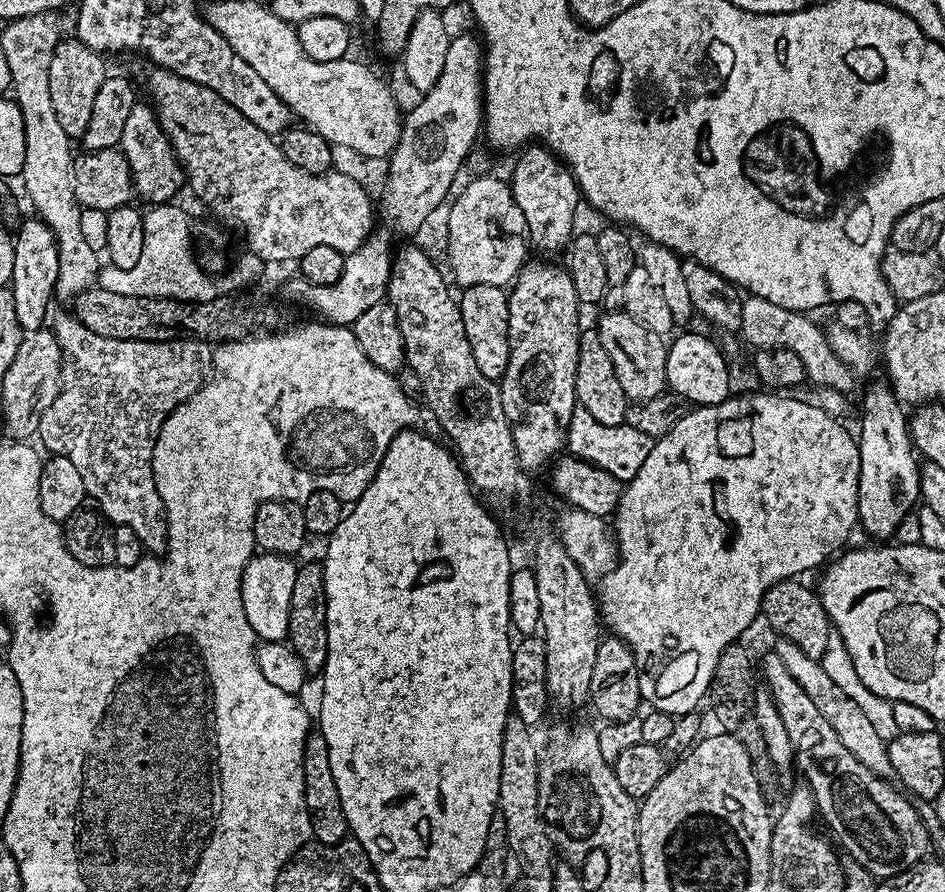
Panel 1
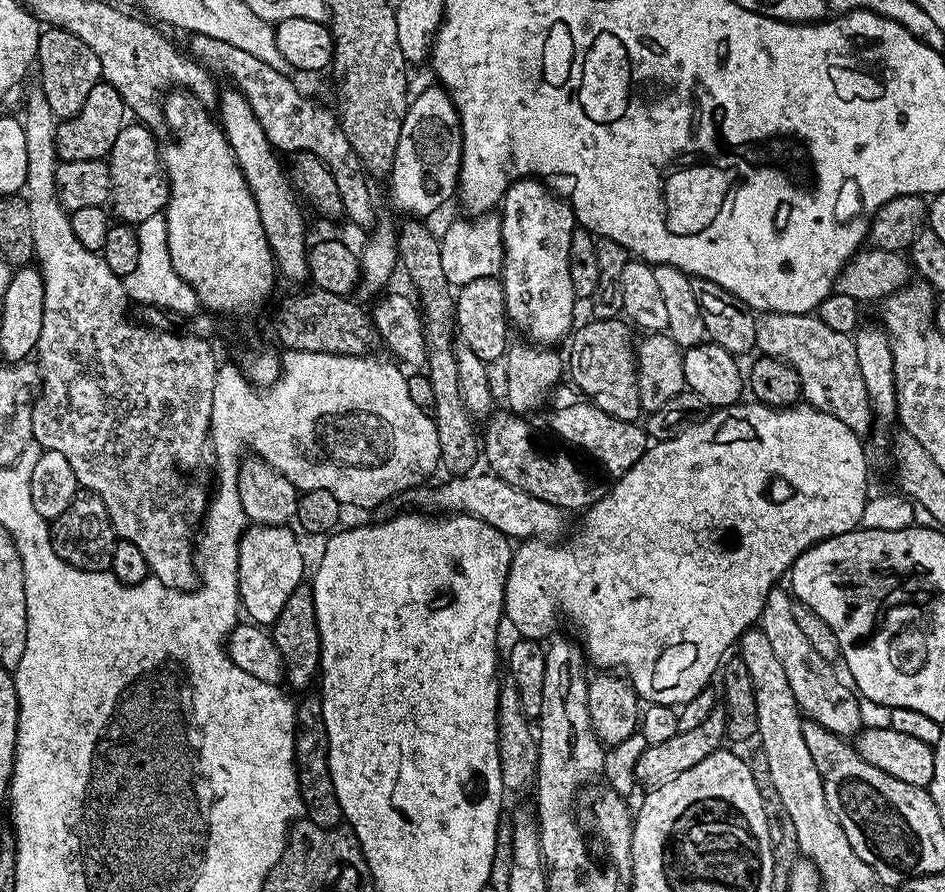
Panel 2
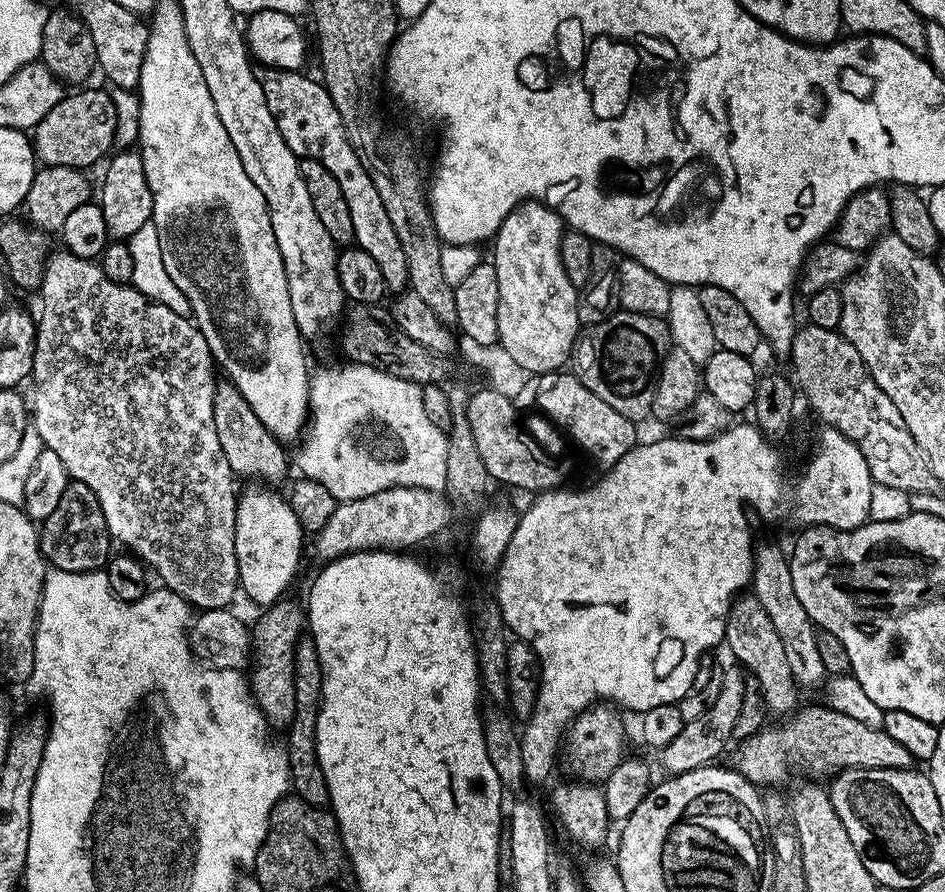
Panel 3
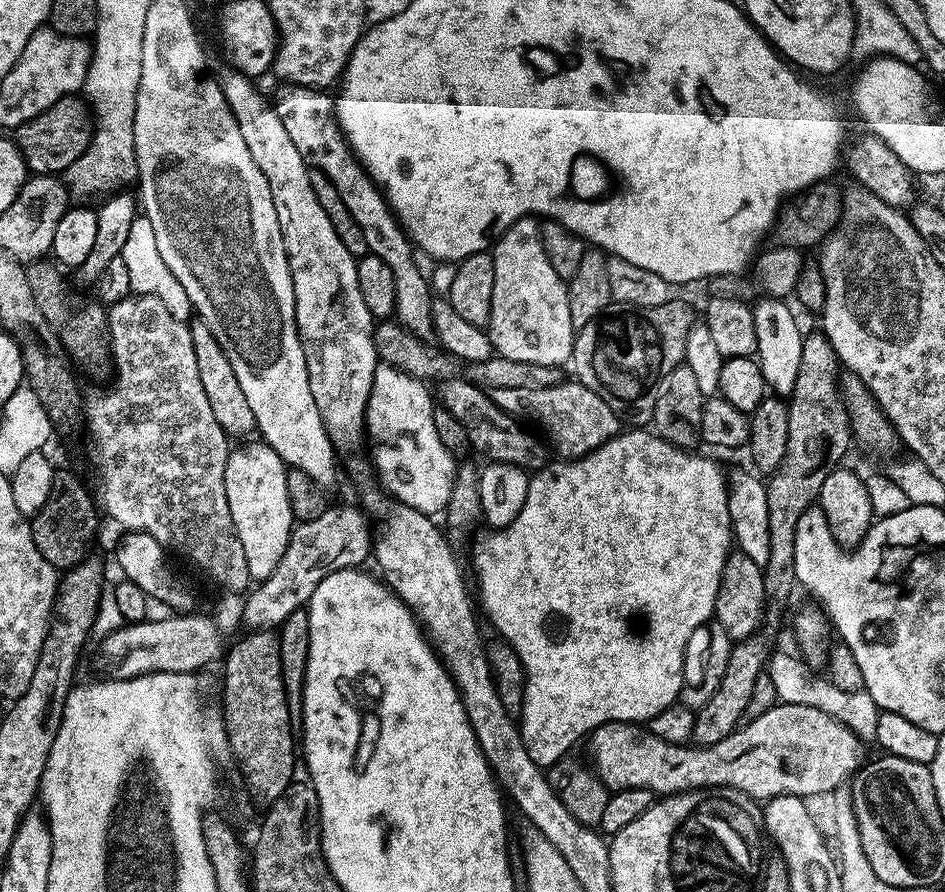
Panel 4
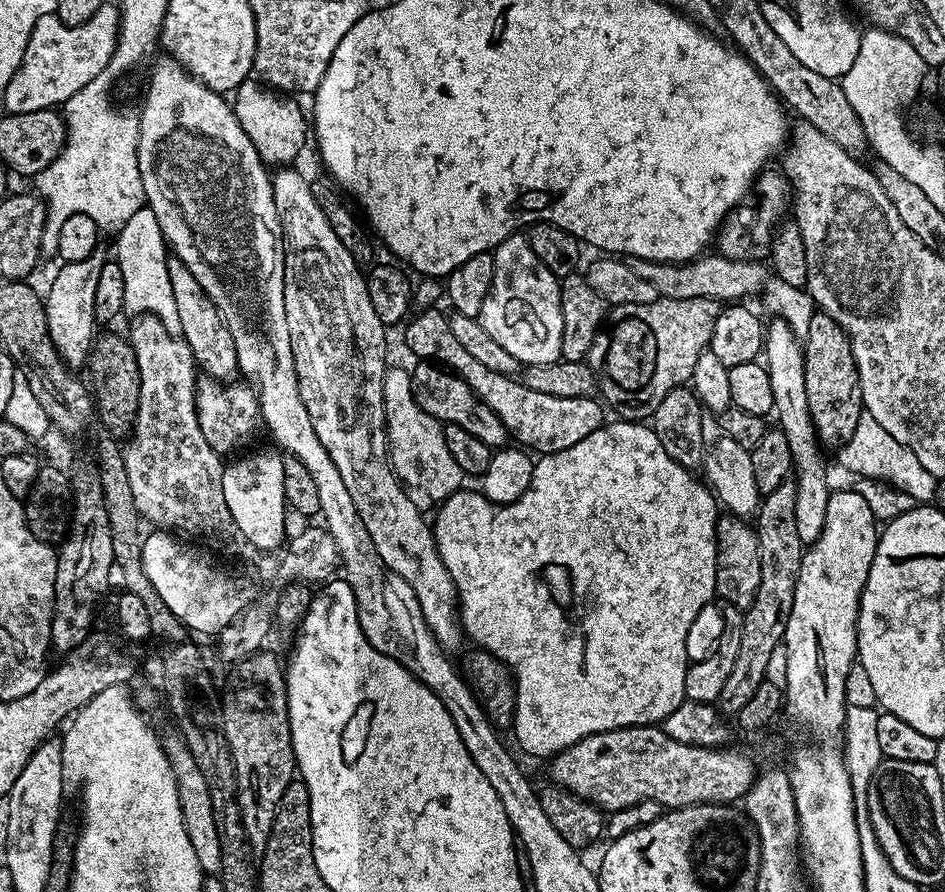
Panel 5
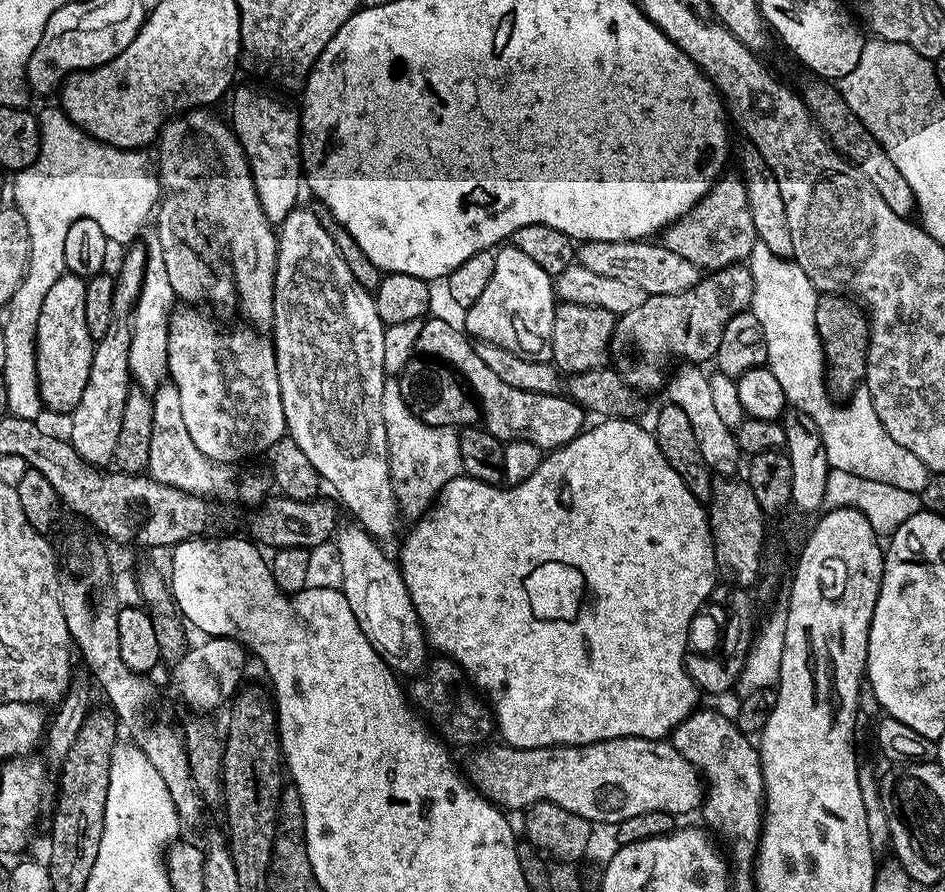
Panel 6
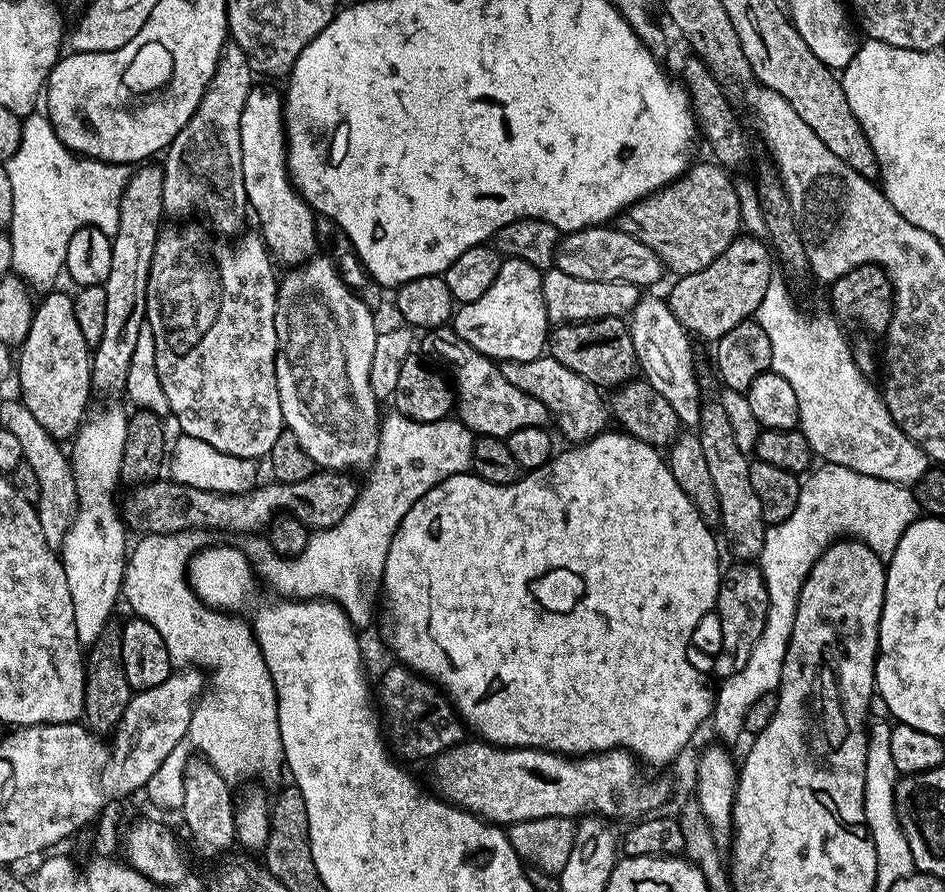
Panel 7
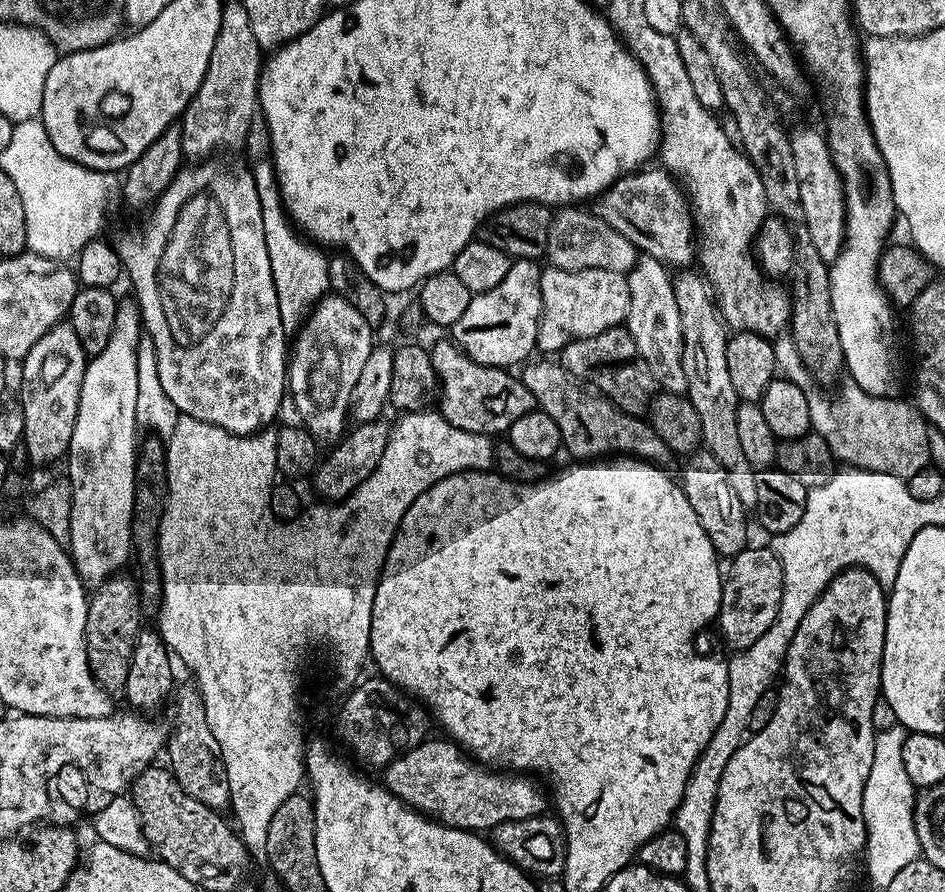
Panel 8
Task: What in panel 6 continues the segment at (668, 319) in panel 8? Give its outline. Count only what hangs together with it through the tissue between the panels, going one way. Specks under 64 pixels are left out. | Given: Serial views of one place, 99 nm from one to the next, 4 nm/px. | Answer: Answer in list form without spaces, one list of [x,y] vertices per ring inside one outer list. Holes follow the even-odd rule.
[[[685,363],[683,367],[673,374],[672,380],[670,376],[667,381],[667,403],[678,406],[678,410],[686,414],[686,418],[690,421],[690,430],[694,430],[694,438],[698,438],[698,450],[702,450],[702,458],[706,458],[713,473],[735,473],[736,463],[742,460],[742,453],[736,441],[735,431],[728,428],[726,422],[722,422],[714,407],[708,381],[709,373],[703,372],[705,369],[695,364]]]

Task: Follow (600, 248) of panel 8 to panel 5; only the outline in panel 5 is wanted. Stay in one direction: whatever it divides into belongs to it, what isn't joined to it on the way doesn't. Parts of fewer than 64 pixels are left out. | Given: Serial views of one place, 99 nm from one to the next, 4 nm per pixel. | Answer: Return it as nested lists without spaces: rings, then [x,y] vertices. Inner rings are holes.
[[[701,254],[695,260],[688,260],[684,264],[636,260],[634,267],[638,274],[642,274],[642,278],[646,278],[646,282],[653,283],[657,294],[670,300],[710,298],[721,302],[744,302],[747,301],[747,296],[759,297],[763,293],[770,272],[761,261],[735,260],[719,254],[708,255]]]

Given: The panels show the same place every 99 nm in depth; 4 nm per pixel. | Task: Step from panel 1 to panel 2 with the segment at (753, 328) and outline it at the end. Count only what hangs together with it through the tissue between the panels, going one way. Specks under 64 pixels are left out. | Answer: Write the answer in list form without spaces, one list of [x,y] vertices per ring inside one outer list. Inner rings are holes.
[[[765,312],[756,321],[756,348],[763,355],[776,356],[798,370],[803,399],[809,400],[811,407],[830,414],[833,420],[846,422],[857,434],[864,434],[868,427],[867,432],[873,427],[870,395],[862,380],[851,335],[830,330],[816,314]]]

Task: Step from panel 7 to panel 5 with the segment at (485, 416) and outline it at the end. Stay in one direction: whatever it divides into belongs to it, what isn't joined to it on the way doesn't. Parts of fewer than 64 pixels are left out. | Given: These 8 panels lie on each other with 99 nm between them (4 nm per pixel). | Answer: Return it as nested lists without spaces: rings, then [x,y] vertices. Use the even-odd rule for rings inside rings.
[[[420,310],[416,317],[413,315],[407,321],[409,324],[404,332],[404,340],[408,343],[409,350],[420,356],[416,358],[435,358],[441,365],[447,366],[463,378],[474,389],[479,400],[486,402],[486,406],[490,406],[490,410],[494,410],[494,414],[502,418],[509,437],[517,445],[536,454],[566,450],[574,446],[574,442],[582,442],[586,434],[594,434],[594,430],[598,430],[605,423],[605,405],[599,399],[592,396],[554,398],[554,394],[538,394],[538,390],[530,390],[530,386],[526,386],[519,379],[503,376],[487,366],[482,366],[482,362],[476,361],[458,343],[458,338],[454,338],[448,325],[448,316],[432,311],[436,310]]]

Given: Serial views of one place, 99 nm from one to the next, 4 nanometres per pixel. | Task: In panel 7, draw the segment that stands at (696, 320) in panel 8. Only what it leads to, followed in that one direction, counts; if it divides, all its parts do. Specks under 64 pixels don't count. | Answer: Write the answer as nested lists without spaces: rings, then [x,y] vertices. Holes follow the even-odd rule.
[[[712,402],[709,408],[708,405],[701,407],[698,435],[720,503],[719,531],[724,531],[724,540],[728,543],[729,550],[736,555],[737,561],[755,561],[762,550],[766,527],[762,518],[762,505],[759,504],[758,494],[754,494],[754,486],[750,483],[749,457],[742,450],[738,450],[738,442],[734,442],[734,430],[730,430],[730,418],[726,418],[726,410],[719,402]]]

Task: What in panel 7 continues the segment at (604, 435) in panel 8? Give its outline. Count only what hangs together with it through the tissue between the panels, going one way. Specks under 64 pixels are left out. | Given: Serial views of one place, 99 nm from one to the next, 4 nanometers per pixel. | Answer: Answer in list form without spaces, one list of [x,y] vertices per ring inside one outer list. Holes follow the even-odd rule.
[[[545,354],[530,362],[514,362],[506,360],[500,364],[500,373],[513,386],[518,386],[527,396],[538,398],[542,406],[546,406],[549,417],[560,427],[560,432],[568,442],[583,442],[599,436],[610,424],[610,408],[600,395],[601,389],[590,383],[582,374],[574,374],[562,362],[555,360],[552,355]]]

